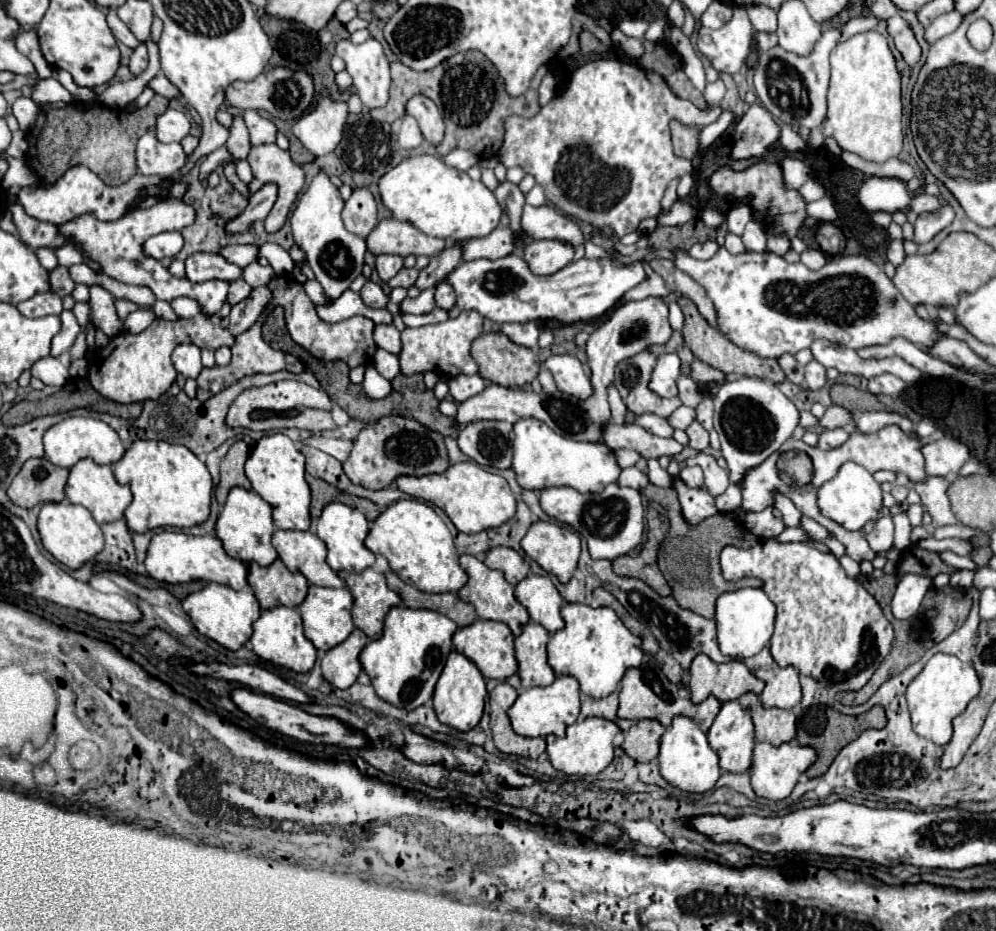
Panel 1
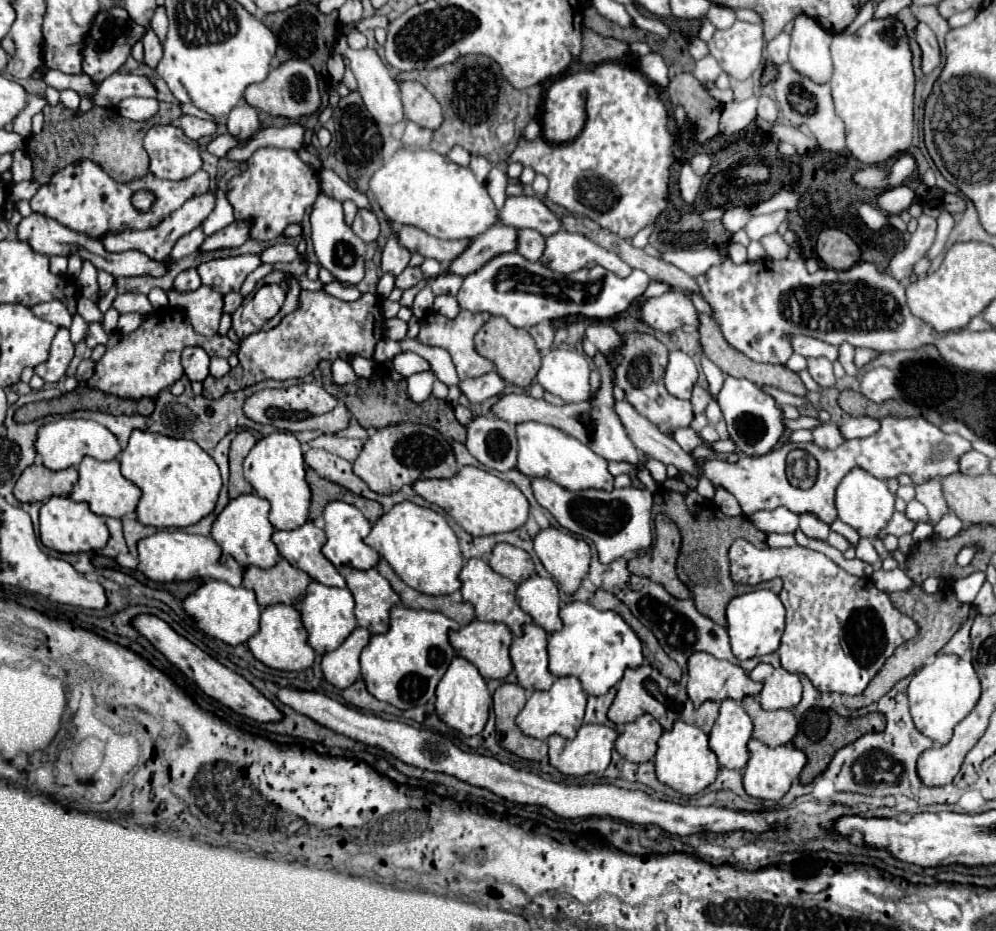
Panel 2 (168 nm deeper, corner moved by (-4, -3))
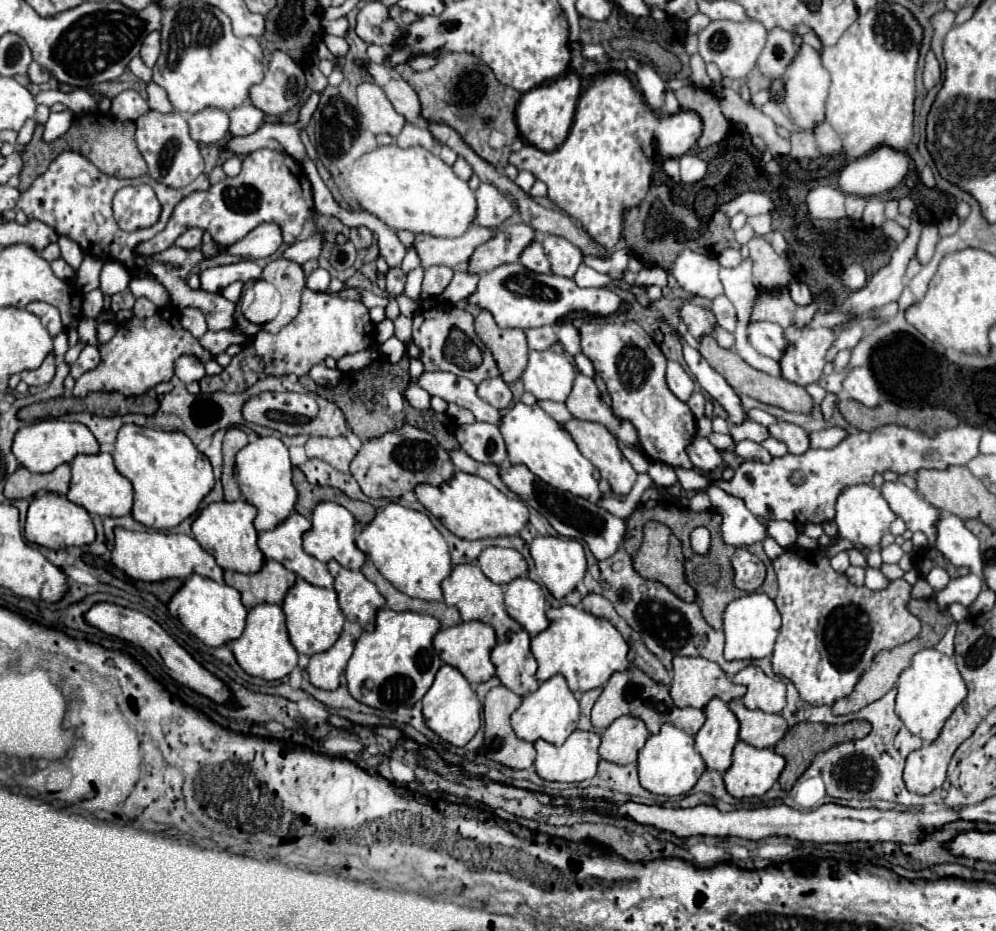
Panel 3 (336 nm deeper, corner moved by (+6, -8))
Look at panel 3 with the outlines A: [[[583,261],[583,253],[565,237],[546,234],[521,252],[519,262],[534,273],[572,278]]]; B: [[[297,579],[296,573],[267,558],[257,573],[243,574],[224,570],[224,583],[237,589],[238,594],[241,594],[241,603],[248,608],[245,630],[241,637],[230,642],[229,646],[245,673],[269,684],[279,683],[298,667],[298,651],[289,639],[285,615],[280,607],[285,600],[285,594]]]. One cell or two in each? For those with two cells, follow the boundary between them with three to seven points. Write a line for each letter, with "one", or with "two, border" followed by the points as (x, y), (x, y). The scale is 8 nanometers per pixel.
A: two, border (540, 239), (546, 256), (552, 273)
B: two, border (279, 606), (270, 602), (262, 602), (248, 609)

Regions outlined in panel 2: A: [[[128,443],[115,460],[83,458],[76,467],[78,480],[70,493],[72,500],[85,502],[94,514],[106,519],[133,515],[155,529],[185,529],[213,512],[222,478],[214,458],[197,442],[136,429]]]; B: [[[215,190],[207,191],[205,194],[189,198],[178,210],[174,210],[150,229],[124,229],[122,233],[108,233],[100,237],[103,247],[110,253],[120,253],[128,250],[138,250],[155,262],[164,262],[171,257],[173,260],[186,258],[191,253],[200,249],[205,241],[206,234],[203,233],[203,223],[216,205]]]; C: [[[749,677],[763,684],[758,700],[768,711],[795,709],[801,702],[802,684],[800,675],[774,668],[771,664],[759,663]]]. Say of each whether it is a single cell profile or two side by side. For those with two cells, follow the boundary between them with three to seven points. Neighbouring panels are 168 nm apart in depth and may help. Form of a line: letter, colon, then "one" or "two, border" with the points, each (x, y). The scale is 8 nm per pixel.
A: two, border (117, 459), (119, 471), (140, 489), (140, 497), (133, 514)
B: two, border (200, 227), (195, 227), (185, 233), (172, 246), (169, 253), (170, 256)
C: one

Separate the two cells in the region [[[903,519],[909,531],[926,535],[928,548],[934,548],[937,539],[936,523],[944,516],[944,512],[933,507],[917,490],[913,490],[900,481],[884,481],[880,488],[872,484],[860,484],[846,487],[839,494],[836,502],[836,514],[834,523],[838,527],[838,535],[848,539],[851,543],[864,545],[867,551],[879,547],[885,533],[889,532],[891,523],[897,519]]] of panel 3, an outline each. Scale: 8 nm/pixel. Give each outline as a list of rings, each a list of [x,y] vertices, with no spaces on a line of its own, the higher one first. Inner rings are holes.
[[[884,481],[880,493],[891,510],[903,519],[909,531],[926,535],[928,548],[934,548],[937,539],[936,523],[944,512],[933,507],[917,490],[913,490],[900,481]]]
[[[860,484],[846,487],[839,494],[836,502],[834,523],[838,527],[838,535],[851,543],[864,545],[867,551],[879,547],[885,533],[889,532],[891,523],[897,519],[891,507],[880,493],[880,488],[872,484]]]

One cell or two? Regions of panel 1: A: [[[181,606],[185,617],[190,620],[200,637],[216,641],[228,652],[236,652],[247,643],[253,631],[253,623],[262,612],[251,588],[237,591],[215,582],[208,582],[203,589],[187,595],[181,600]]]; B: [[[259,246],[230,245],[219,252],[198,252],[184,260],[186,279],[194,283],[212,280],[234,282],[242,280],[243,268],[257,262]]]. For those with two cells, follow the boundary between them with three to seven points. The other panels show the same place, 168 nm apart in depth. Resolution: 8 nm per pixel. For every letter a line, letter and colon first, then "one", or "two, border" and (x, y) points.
A: one
B: two, border (217, 252), (230, 262), (243, 267)

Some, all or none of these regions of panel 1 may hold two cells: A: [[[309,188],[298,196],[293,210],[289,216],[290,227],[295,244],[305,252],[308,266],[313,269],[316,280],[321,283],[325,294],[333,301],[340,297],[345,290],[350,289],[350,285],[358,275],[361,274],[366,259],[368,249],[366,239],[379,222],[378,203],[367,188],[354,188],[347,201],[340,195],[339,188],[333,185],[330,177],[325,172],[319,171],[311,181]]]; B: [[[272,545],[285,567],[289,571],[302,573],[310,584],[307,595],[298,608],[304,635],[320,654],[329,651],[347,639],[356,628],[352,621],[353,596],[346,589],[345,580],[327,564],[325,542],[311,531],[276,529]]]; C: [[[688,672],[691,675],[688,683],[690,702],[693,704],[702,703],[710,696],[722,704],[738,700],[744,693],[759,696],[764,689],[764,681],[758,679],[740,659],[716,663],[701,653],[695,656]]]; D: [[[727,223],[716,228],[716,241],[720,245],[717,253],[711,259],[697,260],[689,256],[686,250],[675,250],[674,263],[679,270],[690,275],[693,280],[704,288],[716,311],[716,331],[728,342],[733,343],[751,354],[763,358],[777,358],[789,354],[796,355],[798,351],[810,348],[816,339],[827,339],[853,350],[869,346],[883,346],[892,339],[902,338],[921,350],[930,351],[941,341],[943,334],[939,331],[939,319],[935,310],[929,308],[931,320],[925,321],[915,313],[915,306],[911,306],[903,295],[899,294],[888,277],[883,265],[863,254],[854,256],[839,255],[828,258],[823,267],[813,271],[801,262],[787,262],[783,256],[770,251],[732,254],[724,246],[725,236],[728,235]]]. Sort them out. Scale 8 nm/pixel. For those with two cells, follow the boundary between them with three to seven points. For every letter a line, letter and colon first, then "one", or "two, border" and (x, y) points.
A: two, border (344, 201), (341, 211), (343, 225), (350, 232), (365, 240)
B: two, border (310, 584), (328, 586), (345, 588)
C: one
D: one

